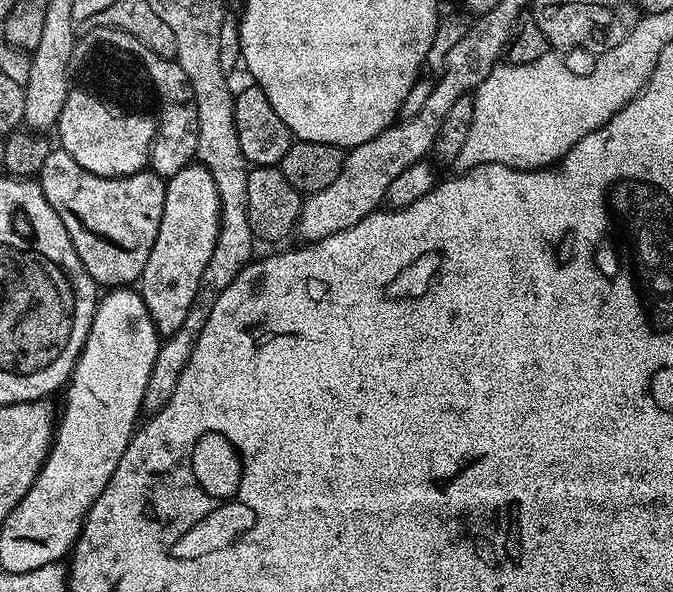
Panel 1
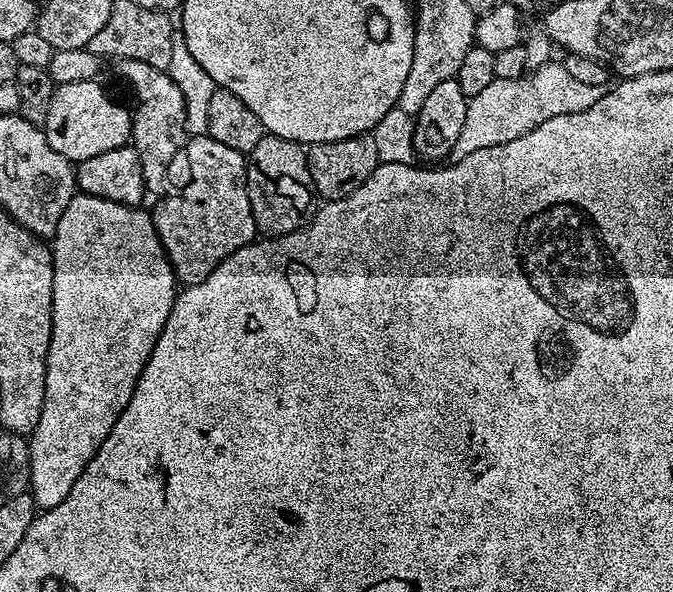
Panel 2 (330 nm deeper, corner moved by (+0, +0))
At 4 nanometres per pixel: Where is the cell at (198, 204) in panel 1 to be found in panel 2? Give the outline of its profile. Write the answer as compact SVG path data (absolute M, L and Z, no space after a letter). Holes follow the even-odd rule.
M205 134L193 135L185 143L182 156L192 167L188 172L188 185L184 188L184 200L196 220L189 224L171 224L164 204L153 207L151 213L176 279L187 286L205 280L230 253L253 243L258 233L248 197L245 153L230 150L230 146L222 146L222 142L214 142L214 138Z

